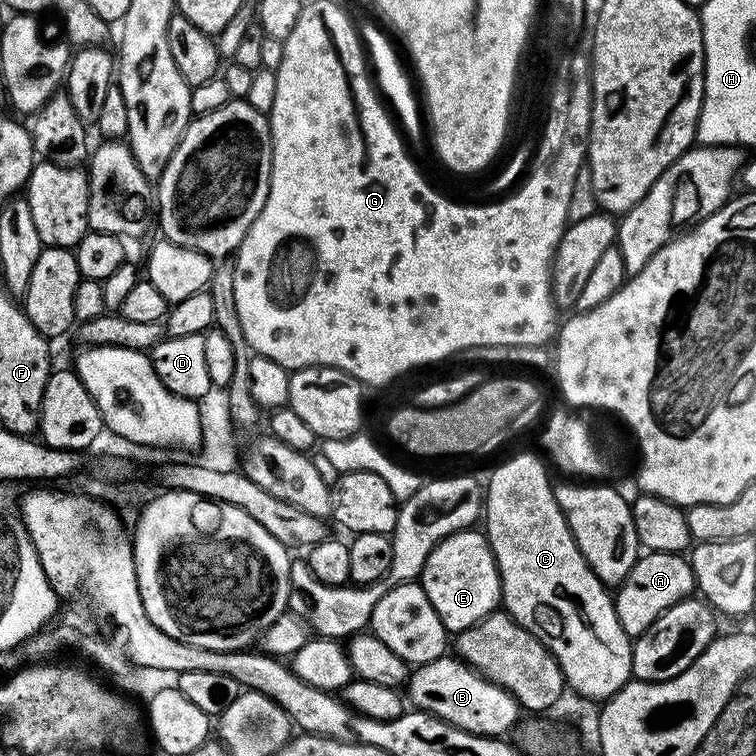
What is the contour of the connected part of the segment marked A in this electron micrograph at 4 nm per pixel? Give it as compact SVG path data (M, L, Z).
M649 551L641 555L624 583L615 593L616 613L629 638L637 638L659 619L668 608L691 597L697 587L696 574L691 563L675 552Z

